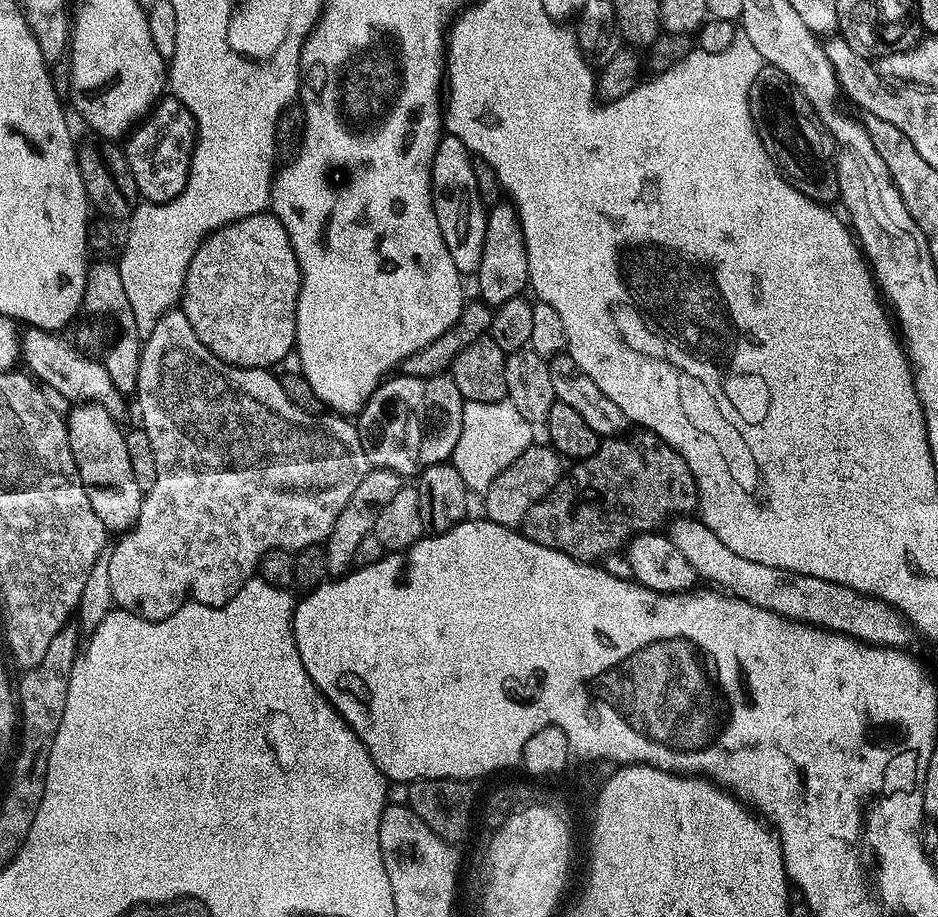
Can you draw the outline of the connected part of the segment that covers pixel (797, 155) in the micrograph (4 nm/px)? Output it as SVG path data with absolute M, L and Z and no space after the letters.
M767 66L761 67L760 73L756 75L756 83L750 90L748 101L752 111L752 121L756 124L756 133L764 143L764 148L776 161L776 166L781 173L795 183L796 191L801 197L823 206L832 206L832 203L837 203L840 200L840 175L836 169L838 145L832 133L824 127L820 117L816 115L814 106L806 102L806 98L789 82L786 74L782 74L782 70Z

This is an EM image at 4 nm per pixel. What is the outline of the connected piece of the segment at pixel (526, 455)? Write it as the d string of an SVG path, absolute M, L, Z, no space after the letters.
M533 442L483 493L483 515L507 528L523 525L533 506L542 498L546 498L550 490L554 490L565 471L565 461L555 448L544 442Z

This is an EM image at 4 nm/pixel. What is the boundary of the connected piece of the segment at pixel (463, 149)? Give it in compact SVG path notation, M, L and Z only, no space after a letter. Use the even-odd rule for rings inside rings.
M449 135L441 139L431 166L432 195L438 226L442 230L442 238L446 238L446 246L450 250L450 258L454 258L454 266L458 266L462 274L479 273L486 242L489 209L480 196L480 181L475 166L477 167L468 147L458 138Z

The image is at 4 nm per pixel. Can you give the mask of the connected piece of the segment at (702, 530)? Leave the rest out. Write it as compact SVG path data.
M677 518L671 521L671 528L670 539L678 554L690 562L697 577L701 581L709 580L712 583L709 585L735 596L737 600L770 610L786 620L825 628L827 632L837 632L861 644L874 644L877 648L904 650L914 637L908 621L895 608L873 596L863 596L846 586L838 586L838 582L826 582L826 578L810 578L810 574L794 574L790 570L778 570L774 566L762 566L762 562L750 562L750 558L741 558L739 554L734 554L734 550L729 550L715 536L714 530L710 530L699 518Z

